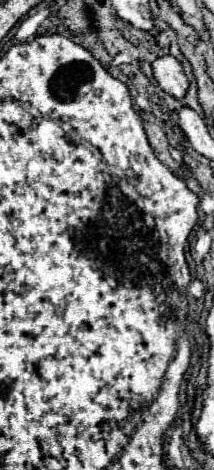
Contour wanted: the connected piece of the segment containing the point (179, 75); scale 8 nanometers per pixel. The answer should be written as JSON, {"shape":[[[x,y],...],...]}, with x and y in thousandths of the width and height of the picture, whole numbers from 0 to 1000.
{"shape":[[[804,119],[738,123],[710,136],[710,149],[720,149],[729,174],[748,179],[748,187],[766,196],[813,204],[822,213],[850,213],[869,204],[869,191],[879,191],[888,174],[879,174],[879,166],[850,149],[850,136],[822,123],[804,123]]]}

